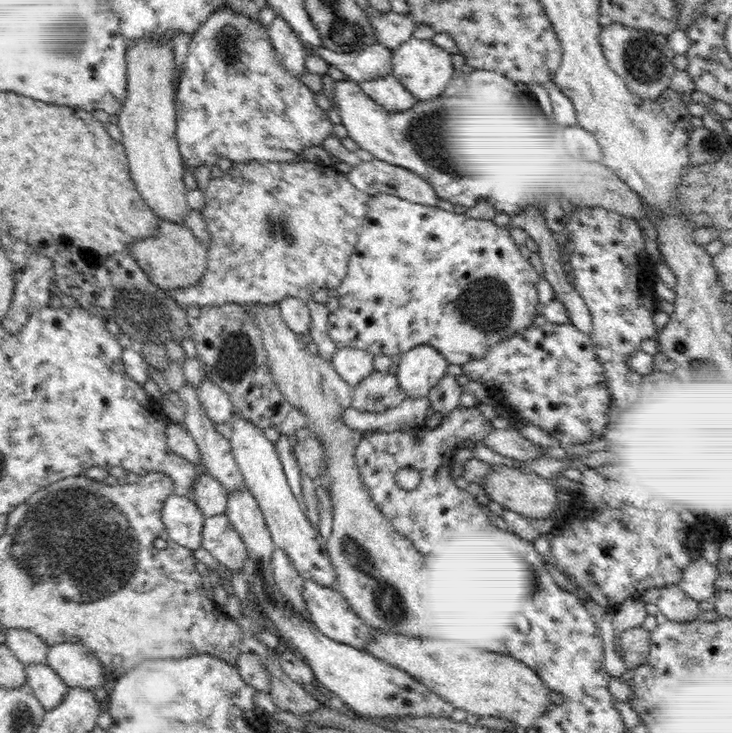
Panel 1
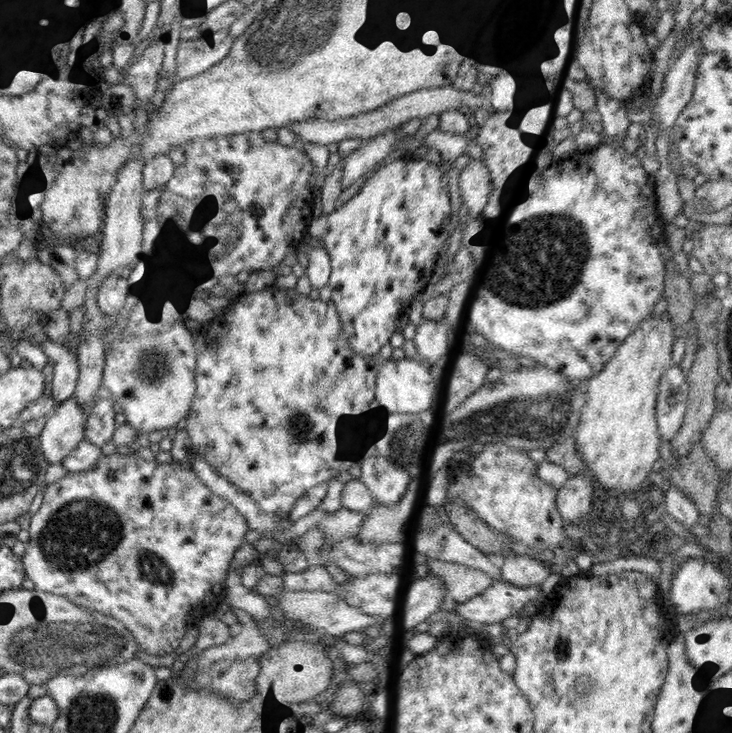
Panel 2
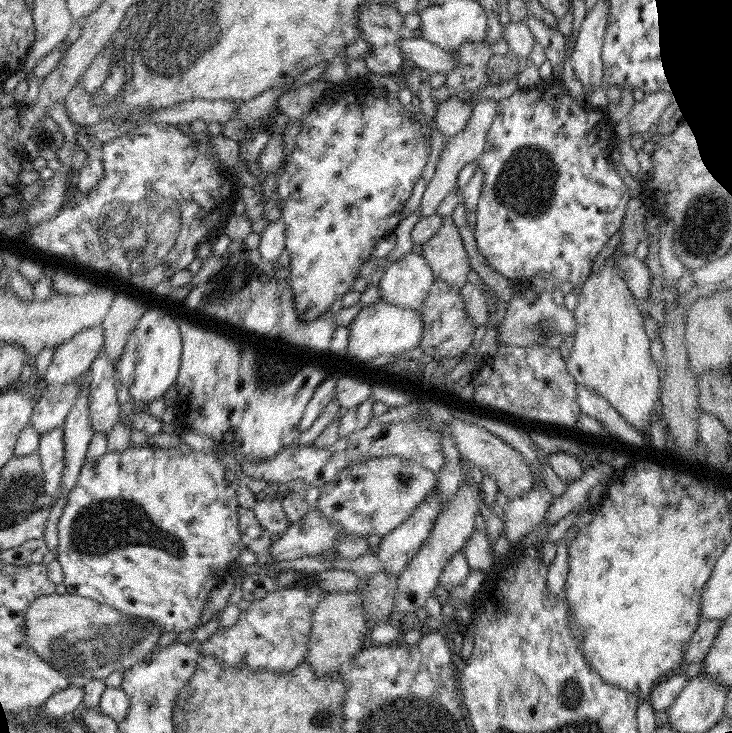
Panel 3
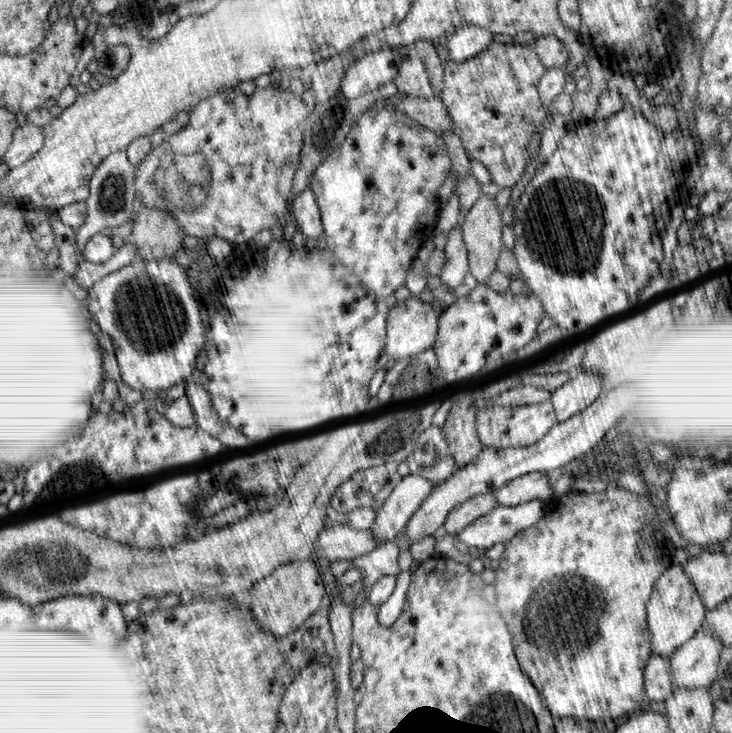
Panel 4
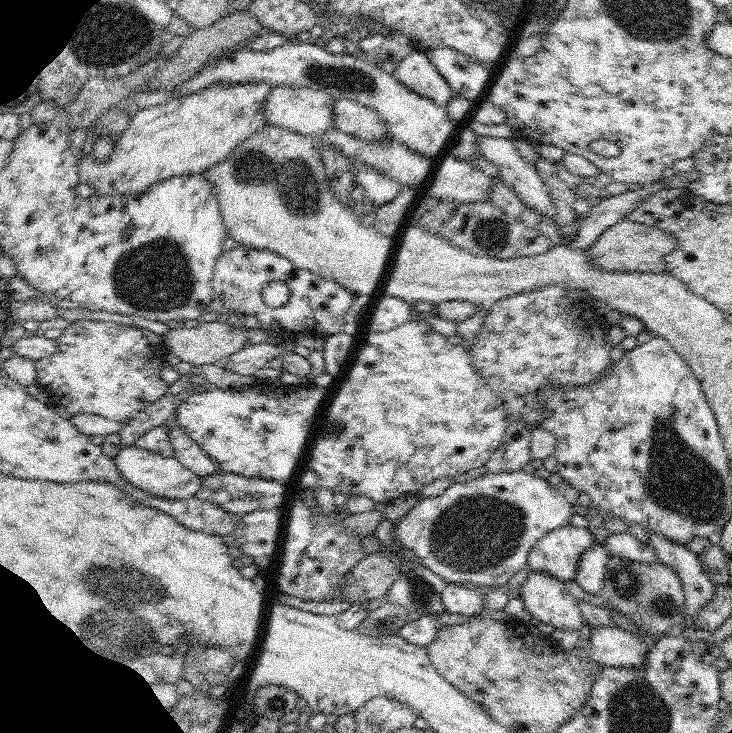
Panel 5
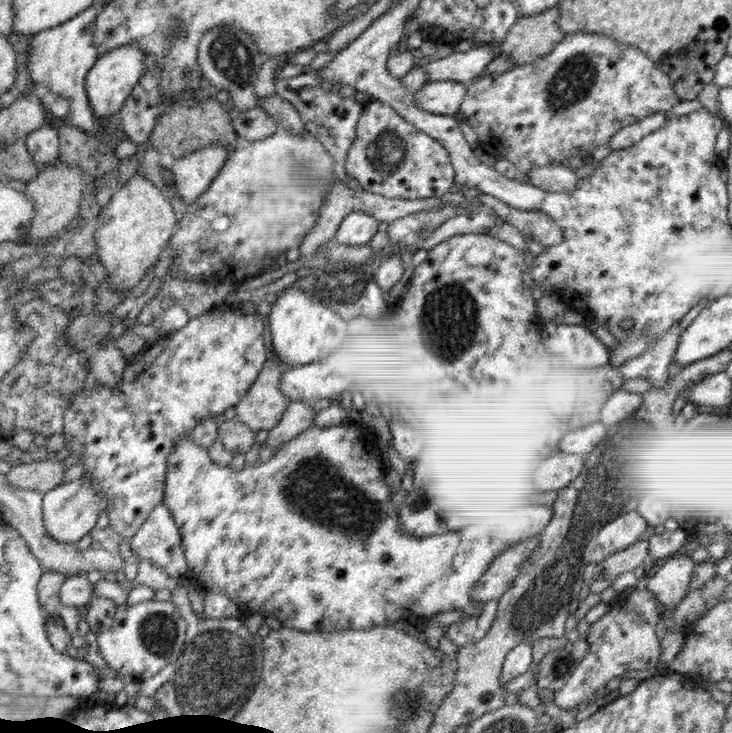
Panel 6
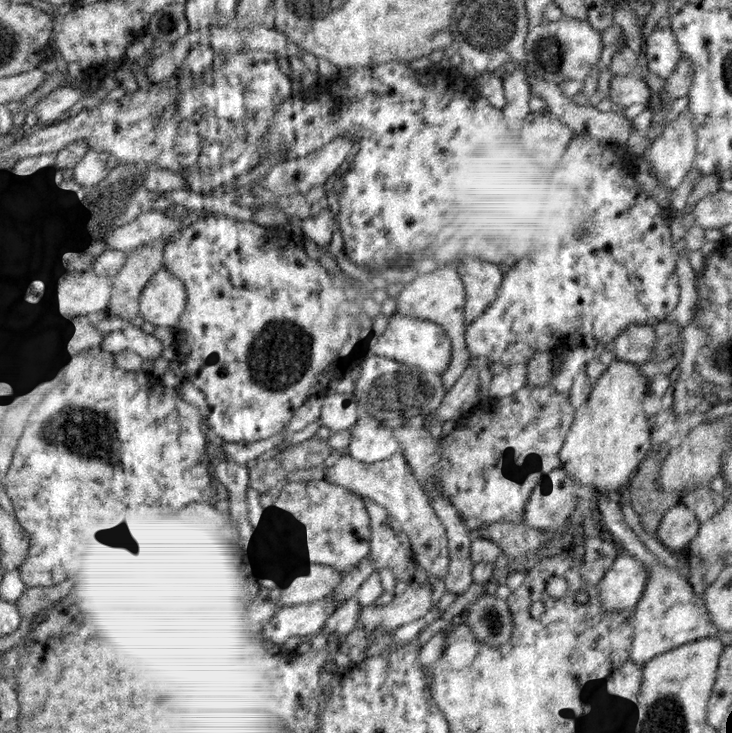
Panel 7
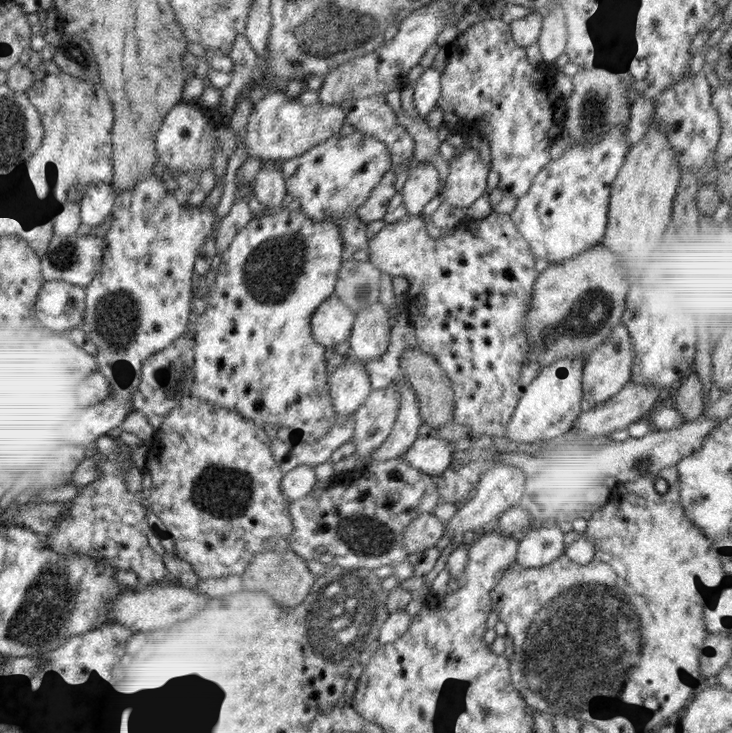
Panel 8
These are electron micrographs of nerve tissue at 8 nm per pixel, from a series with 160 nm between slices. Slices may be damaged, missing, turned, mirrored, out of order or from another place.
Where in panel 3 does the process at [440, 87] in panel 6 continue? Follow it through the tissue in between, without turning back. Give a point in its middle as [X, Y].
[400, 545]

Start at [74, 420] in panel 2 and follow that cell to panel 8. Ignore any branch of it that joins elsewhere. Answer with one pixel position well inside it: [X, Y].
[96, 389]

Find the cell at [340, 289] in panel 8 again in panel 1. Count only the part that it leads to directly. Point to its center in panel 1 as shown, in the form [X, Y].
[444, 396]

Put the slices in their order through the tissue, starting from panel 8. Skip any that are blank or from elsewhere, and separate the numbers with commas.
8, 1, 5, 4, 2, 3, 7, 6

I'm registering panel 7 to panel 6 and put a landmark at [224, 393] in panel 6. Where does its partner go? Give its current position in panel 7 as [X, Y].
[509, 294]

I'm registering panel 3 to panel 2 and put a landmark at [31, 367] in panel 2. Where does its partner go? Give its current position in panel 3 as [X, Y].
[21, 387]

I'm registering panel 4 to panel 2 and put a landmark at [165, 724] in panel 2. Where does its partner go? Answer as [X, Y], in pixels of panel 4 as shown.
[137, 660]

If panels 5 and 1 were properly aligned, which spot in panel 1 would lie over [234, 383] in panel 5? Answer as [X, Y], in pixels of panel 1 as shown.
[516, 435]

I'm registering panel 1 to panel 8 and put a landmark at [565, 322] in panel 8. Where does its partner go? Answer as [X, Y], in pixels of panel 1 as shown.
[390, 590]

